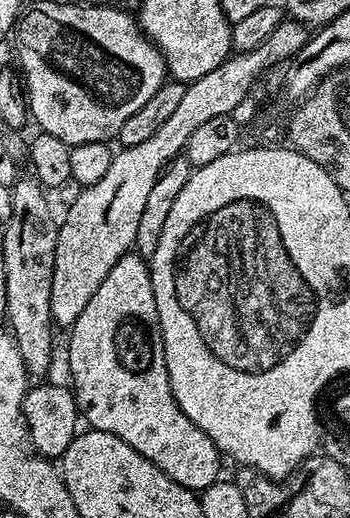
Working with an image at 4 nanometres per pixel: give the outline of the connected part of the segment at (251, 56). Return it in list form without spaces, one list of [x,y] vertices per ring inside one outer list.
[[[292,18],[282,19],[281,24],[275,26],[271,38],[267,38],[261,45],[255,46],[255,50],[231,54],[222,64],[215,66],[215,70],[211,70],[211,74],[203,74],[203,78],[188,81],[175,114],[171,114],[171,118],[167,118],[167,122],[163,122],[163,126],[159,126],[159,130],[155,130],[155,135],[144,142],[139,142],[139,146],[121,148],[114,155],[110,168],[103,173],[103,178],[99,178],[99,182],[82,187],[79,198],[75,198],[75,202],[64,209],[65,221],[63,219],[60,221],[57,230],[55,274],[51,278],[51,314],[54,325],[73,325],[79,318],[79,314],[83,314],[83,306],[87,306],[87,302],[91,302],[91,294],[95,294],[95,290],[99,290],[99,285],[103,283],[103,278],[107,278],[107,274],[111,274],[111,266],[115,266],[115,262],[119,262],[119,258],[130,255],[131,249],[135,245],[135,230],[139,230],[139,217],[143,215],[143,206],[151,194],[151,186],[155,186],[157,179],[168,167],[169,161],[178,159],[184,153],[187,138],[191,138],[191,134],[195,134],[195,130],[199,126],[203,126],[203,122],[207,122],[210,118],[231,116],[235,106],[239,106],[239,102],[243,102],[243,98],[254,91],[253,83],[268,68],[273,68],[276,64],[281,63],[284,65],[292,60],[293,55],[305,44],[306,39],[306,25]]]

